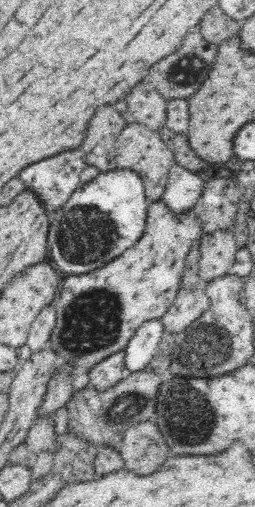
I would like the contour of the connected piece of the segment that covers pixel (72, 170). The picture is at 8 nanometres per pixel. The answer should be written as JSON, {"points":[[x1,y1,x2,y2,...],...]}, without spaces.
{"points":[[78,149,64,151,28,164,20,171,20,179,53,215,82,185,79,177,86,164]]}

